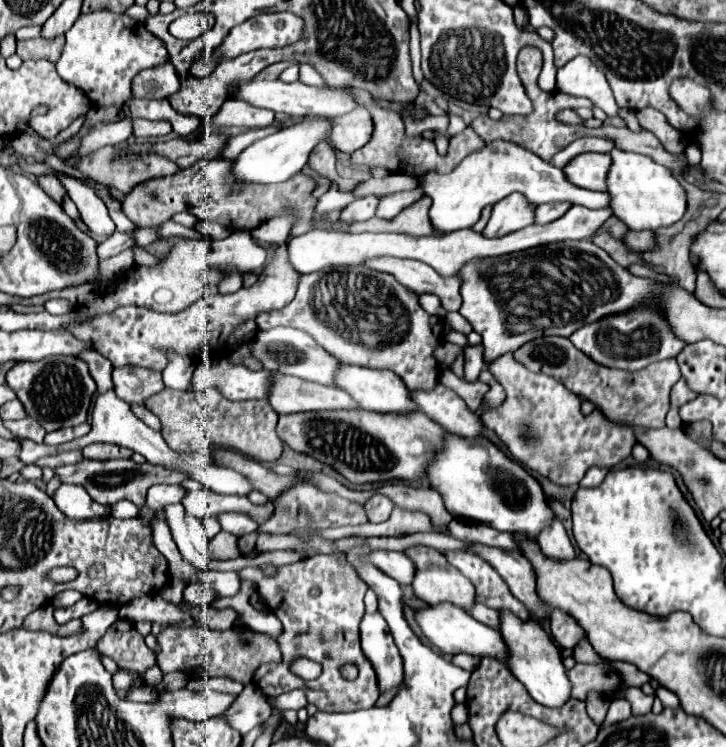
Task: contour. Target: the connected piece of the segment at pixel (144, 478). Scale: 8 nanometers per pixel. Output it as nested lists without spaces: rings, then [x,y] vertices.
[[[83,458],[77,464],[59,466],[59,468],[55,468],[55,474],[59,476],[61,484],[79,484],[79,486],[85,486],[87,494],[95,502],[99,502],[103,506],[113,506],[119,500],[133,502],[139,508],[139,518],[147,526],[153,524],[153,516],[151,518],[143,518],[143,516],[149,516],[149,514],[143,514],[143,502],[145,502],[147,490],[153,484],[167,482],[165,478],[187,478],[187,476],[181,476],[181,472],[169,472],[167,468],[161,468],[161,466],[155,466],[155,464],[149,464],[149,462],[145,462],[145,464],[135,464],[133,460],[105,460],[105,462],[99,462],[99,460],[87,460],[87,458]]]

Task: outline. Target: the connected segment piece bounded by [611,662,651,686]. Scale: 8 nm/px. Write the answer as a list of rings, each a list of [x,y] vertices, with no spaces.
[[[611,662],[611,664],[617,668],[617,672],[621,672],[627,686],[643,686],[651,682],[651,676],[647,676],[645,672],[639,672],[639,668],[635,668],[633,664],[627,664],[627,662]]]

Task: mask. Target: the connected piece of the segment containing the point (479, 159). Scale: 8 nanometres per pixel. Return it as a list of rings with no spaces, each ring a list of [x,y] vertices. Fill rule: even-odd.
[[[493,140],[485,146],[481,146],[477,152],[467,154],[459,166],[447,174],[437,176],[435,172],[421,176],[419,182],[423,184],[427,196],[433,198],[433,206],[429,210],[431,222],[441,232],[471,228],[485,206],[493,206],[511,192],[525,194],[533,204],[545,204],[545,202],[573,202],[583,204],[587,208],[605,208],[609,206],[609,194],[607,192],[591,192],[577,188],[565,180],[565,174],[551,166],[549,162],[541,160],[537,154],[505,142],[505,140]]]

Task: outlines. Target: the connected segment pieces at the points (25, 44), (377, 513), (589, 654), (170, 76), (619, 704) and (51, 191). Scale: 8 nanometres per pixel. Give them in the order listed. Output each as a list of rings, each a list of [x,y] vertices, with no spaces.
[[[64,35],[56,37],[53,42],[47,38],[35,38],[35,40],[17,40],[17,54],[23,60],[31,58],[49,58],[56,63],[59,59],[59,52],[62,52],[65,44]]]
[[[381,494],[373,496],[365,504],[365,514],[367,514],[369,522],[385,522],[389,518],[391,510],[393,510],[393,504],[385,496],[381,496]]]
[[[587,640],[577,642],[577,646],[573,648],[573,658],[575,658],[575,662],[585,662],[585,664],[603,662],[603,658],[599,658],[599,656],[593,652],[593,648],[591,648],[591,644],[589,644]]]
[[[171,62],[157,68],[147,68],[133,78],[133,96],[137,98],[167,98],[169,92],[177,92],[181,82]]]
[[[615,698],[607,710],[607,716],[605,716],[601,728],[607,724],[617,724],[621,720],[627,720],[629,716],[631,716],[631,704],[625,698]]]
[[[39,176],[39,186],[55,200],[55,202],[63,202],[63,196],[67,194],[63,184],[55,178],[55,176]]]

